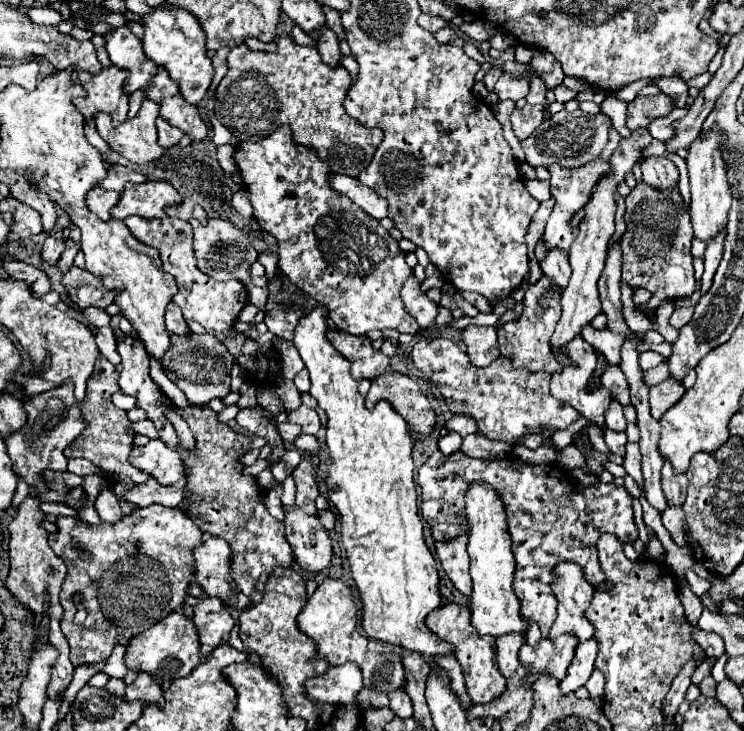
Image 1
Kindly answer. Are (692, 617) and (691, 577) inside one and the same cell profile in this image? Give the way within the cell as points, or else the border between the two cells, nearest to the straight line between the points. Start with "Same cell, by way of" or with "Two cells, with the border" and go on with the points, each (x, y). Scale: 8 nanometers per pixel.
Two cells, with the border (686, 583), (690, 585), (690, 588), (693, 591), (693, 593), (701, 598)

